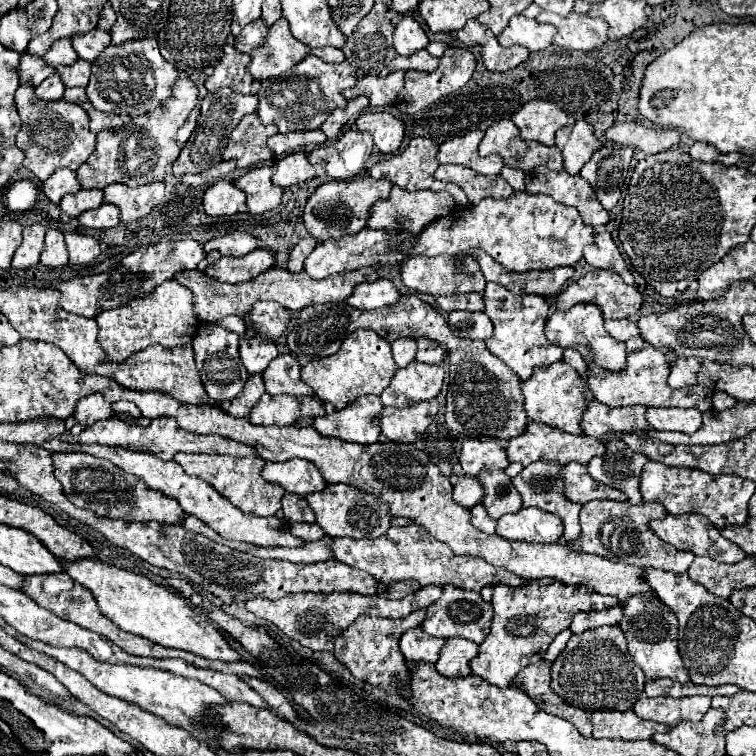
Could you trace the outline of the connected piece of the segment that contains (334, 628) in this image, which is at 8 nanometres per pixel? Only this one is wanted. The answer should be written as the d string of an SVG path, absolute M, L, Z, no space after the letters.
M420 587L416 593L408 595L406 599L400 601L386 601L382 597L364 597L364 595L354 595L350 591L336 591L330 595L318 595L318 593L302 593L302 595L286 595L282 599L248 599L246 607L254 611L256 617L262 617L270 623L274 623L278 629L282 629L292 641L300 643L302 647L314 649L314 651L332 651L334 649L334 639L342 635L348 625L352 625L358 615L378 615L378 617L406 617L416 609L428 607L442 595L442 587Z

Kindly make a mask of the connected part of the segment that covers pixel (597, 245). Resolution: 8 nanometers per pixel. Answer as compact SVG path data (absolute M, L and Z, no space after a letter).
M608 231L598 233L594 245L588 245L588 247L584 249L584 255L586 255L586 257L584 257L586 263L590 263L592 267L598 267L598 269L610 267L610 269L614 269L618 275L622 275L622 279L624 279L628 285L634 285L634 275L630 273L628 265L624 263L624 257L622 257L622 253L618 251L618 247L616 247L616 243L614 243L614 239L612 239L612 235L610 235Z

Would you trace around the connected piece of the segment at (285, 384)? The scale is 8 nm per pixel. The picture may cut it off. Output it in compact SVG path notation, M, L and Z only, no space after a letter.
M282 353L270 361L262 373L264 387L270 395L288 393L288 395L312 395L310 387L300 379L300 363L290 355Z

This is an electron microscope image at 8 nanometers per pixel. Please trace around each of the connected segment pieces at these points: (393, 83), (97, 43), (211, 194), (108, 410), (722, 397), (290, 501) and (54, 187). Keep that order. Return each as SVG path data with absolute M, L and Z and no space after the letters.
M394 71L386 77L368 75L358 79L356 87L352 89L354 95L366 95L372 107L386 107L396 101L396 95L404 87L404 71Z
M96 27L94 31L74 35L72 45L74 45L74 49L76 49L80 59L94 61L98 57L98 53L104 51L110 45L110 33L100 29L100 27Z
M224 179L206 189L202 205L208 215L222 217L222 215L238 213L242 209L244 201L246 201L246 193L240 191L238 187L234 187L232 181Z
M95 393L82 399L82 403L76 405L76 411L74 411L74 417L80 425L94 425L96 421L100 419L108 419L112 417L114 411L112 411L111 404L108 403L101 393Z
M720 391L720 393L713 395L712 403L714 409L717 411L724 411L734 407L738 401L736 401L734 397L730 397L730 395L726 395L726 393L722 393L722 391Z
M284 493L284 497L282 497L282 511L284 511L284 517L286 517L288 523L294 523L294 521L312 523L312 521L316 521L310 505L300 495Z
M58 169L54 175L50 175L50 177L44 181L42 191L44 191L44 195L46 195L52 203L60 203L60 199L62 199L66 193L78 193L78 191L80 191L80 183L78 183L74 171L70 171L70 169Z

